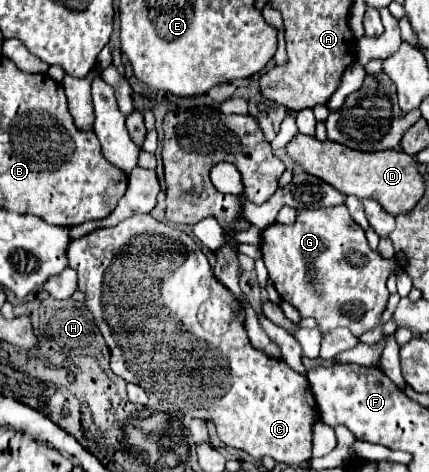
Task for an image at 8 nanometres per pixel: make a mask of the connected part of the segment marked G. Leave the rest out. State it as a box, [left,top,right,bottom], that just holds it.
[260,205,398,337]

